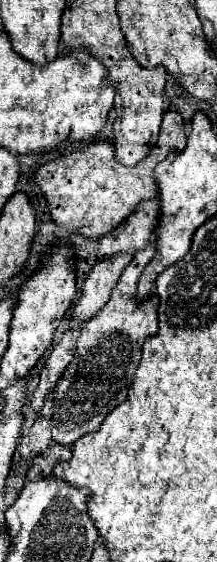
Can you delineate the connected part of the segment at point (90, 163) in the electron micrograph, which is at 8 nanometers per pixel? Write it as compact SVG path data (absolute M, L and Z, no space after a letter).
M78 143L70 155L54 159L40 167L36 171L34 183L40 187L50 217L58 227L70 233L78 233L84 239L100 239L122 225L142 201L158 197L158 189L154 189L156 183L152 181L154 167L160 163L158 153L166 151L154 145L154 151L142 163L136 167L124 167L114 159L114 143Z

